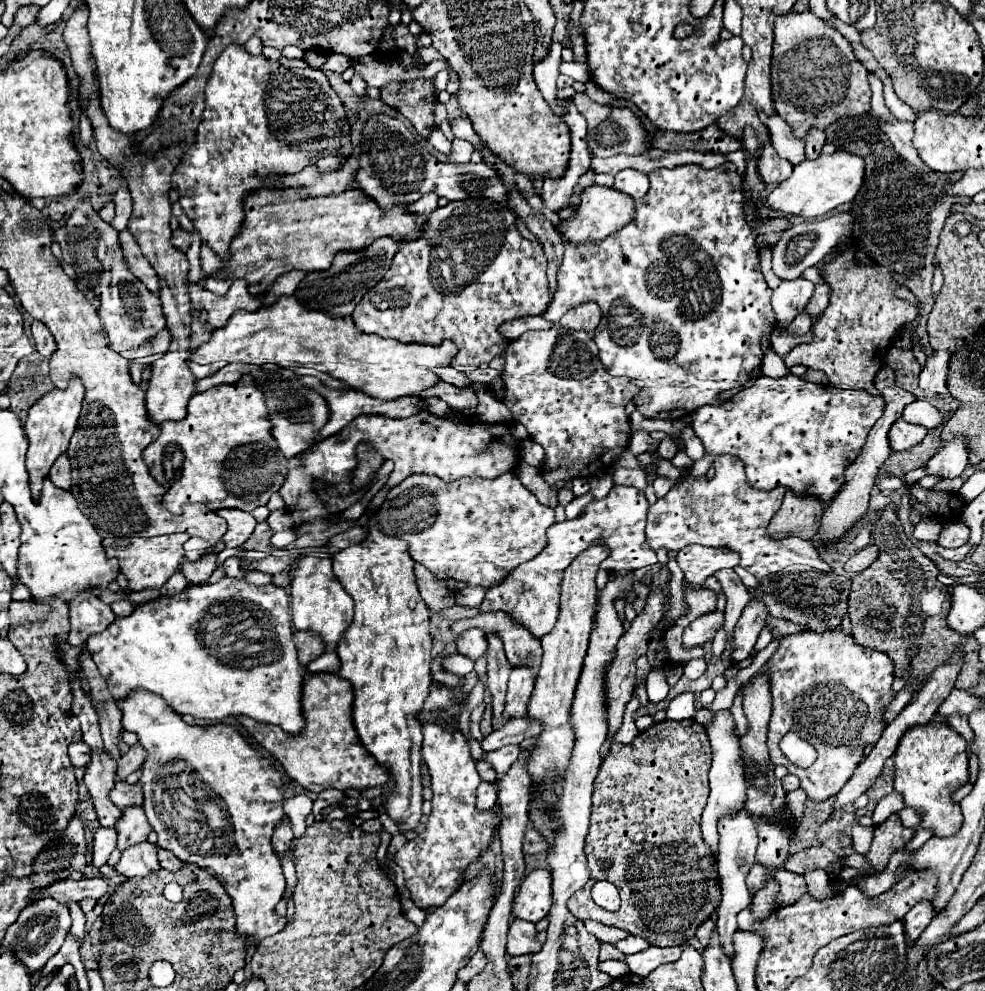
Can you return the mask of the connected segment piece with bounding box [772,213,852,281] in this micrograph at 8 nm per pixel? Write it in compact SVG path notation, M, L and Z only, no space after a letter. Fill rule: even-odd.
M838 213L834 217L828 217L828 219L816 219L816 221L806 221L806 223L798 223L798 225L788 227L782 233L782 237L778 239L776 247L772 249L774 275L780 277L782 281L792 281L792 279L800 277L802 271L806 271L808 267L822 261L824 255L830 253L838 245L838 239L842 235L850 233L850 229L852 229L852 215L850 213Z

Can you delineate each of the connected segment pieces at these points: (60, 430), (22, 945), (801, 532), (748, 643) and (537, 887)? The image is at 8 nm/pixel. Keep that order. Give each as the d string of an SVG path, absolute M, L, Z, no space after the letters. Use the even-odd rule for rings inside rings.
M72 379L66 389L54 389L48 395L44 395L36 405L28 409L28 419L26 419L26 437L28 437L28 453L26 453L26 469L30 475L30 489L32 489L32 499L38 501L42 493L42 483L50 473L50 467L54 461L66 453L70 437L76 429L78 415L80 415L80 405L84 399L84 387L80 379Z
M46 897L46 899L40 899L40 901L32 903L30 907L26 907L20 913L18 921L8 927L6 937L2 941L2 947L14 949L16 955L20 957L20 961L34 973L34 971L42 969L52 955L58 953L58 949L64 943L64 937L70 931L70 925L72 925L72 919L70 919L68 907L60 901L56 901L56 899Z
M786 491L780 511L772 517L766 533L772 539L798 537L812 539L820 527L824 507L814 497L798 497L792 491Z
M752 597L750 605L744 609L744 613L742 613L742 617L740 617L740 621L736 623L736 629L734 629L732 655L730 655L732 663L740 663L746 657L750 657L750 653L756 645L758 633L764 627L766 617L768 617L768 613L764 611L764 605L756 603L756 599Z
M536 869L520 885L518 895L512 901L512 917L538 923L544 919L552 905L550 871Z

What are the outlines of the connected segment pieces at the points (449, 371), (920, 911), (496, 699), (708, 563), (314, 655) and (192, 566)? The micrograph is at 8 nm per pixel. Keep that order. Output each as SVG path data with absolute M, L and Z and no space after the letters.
M440 367L440 377L442 377L442 381L452 383L458 389L466 389L472 385L472 381L466 377L466 373L456 367Z
M922 901L918 905L914 905L906 917L904 917L904 933L906 933L906 939L910 943L914 943L920 933L928 927L928 923L932 921L934 917L934 907L928 903L928 901Z
M488 631L486 633L486 641L488 641L488 653L486 653L486 661L488 661L488 689L492 693L492 707L494 707L494 719L492 725L494 727L502 727L504 725L504 695L506 695L506 683L512 671L512 665L508 663L506 655L504 655L504 647L502 641L496 639L496 633Z
M688 545L678 555L678 565L688 583L704 583L718 569L732 569L738 565L738 555L728 549L714 549L704 545Z
M298 631L298 633L294 633L294 639L296 639L298 657L300 657L302 665L308 665L310 661L318 659L326 651L326 645L324 645L324 641L322 641L322 637L318 633Z
M216 553L212 555L206 555L198 561L184 561L184 565L180 567L180 573L186 577L188 583L194 583L194 585L200 585L200 583L206 583L208 577L212 575L214 571L214 563L216 563Z

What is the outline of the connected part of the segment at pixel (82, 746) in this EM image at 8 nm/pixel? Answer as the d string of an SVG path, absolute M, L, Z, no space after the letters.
M84 741L72 743L72 747L68 747L68 755L74 767L86 767L90 763L90 747Z

